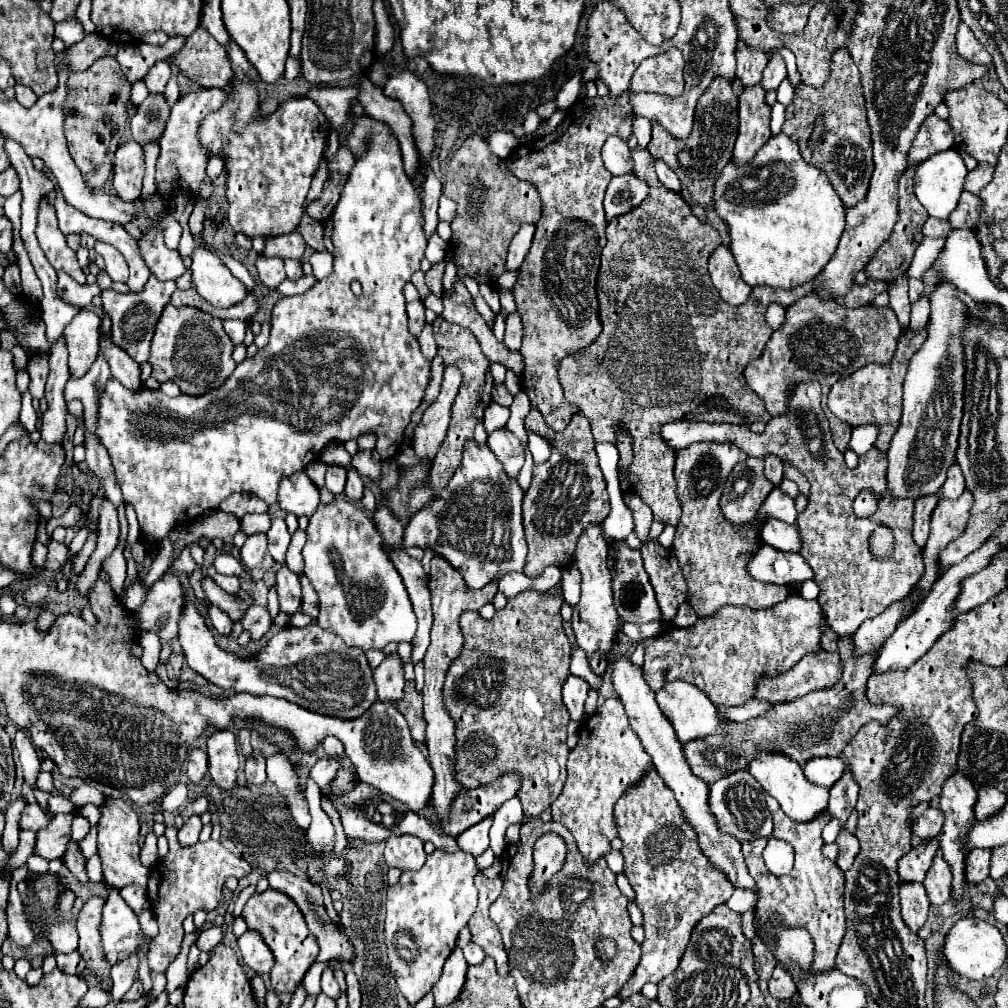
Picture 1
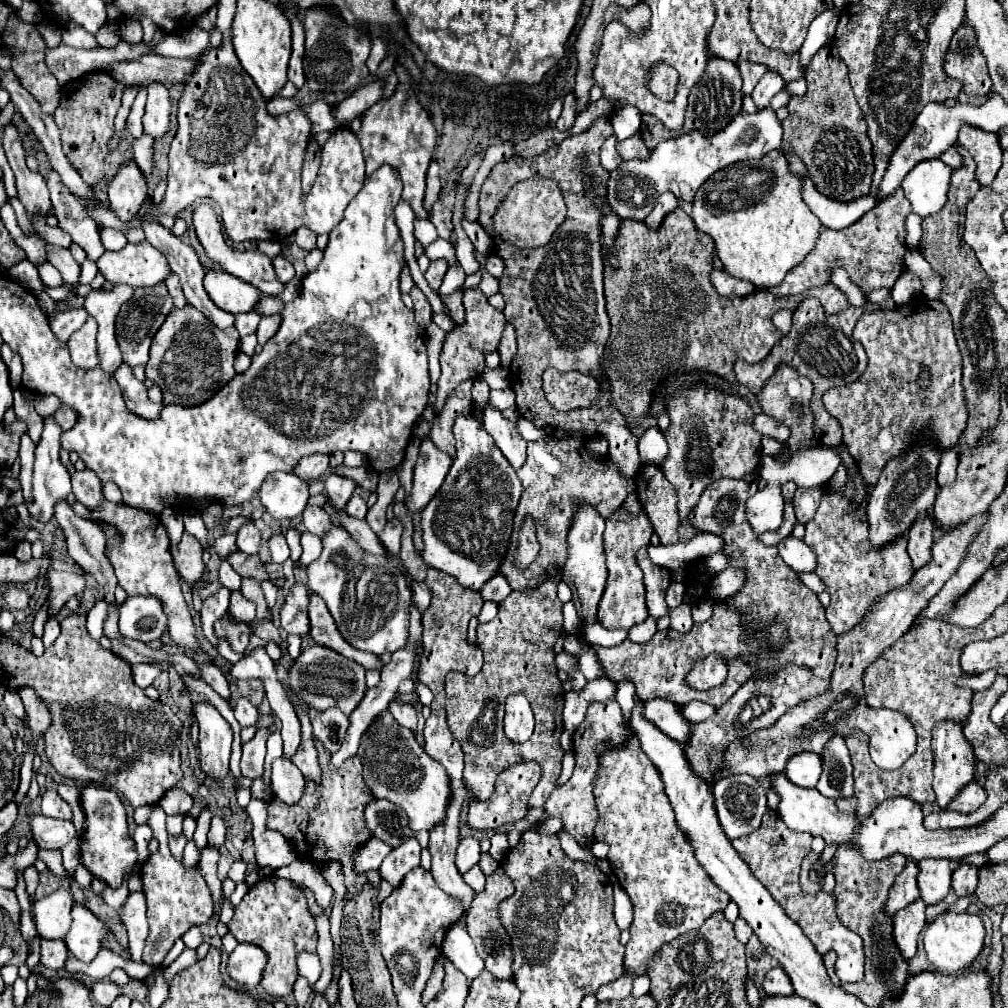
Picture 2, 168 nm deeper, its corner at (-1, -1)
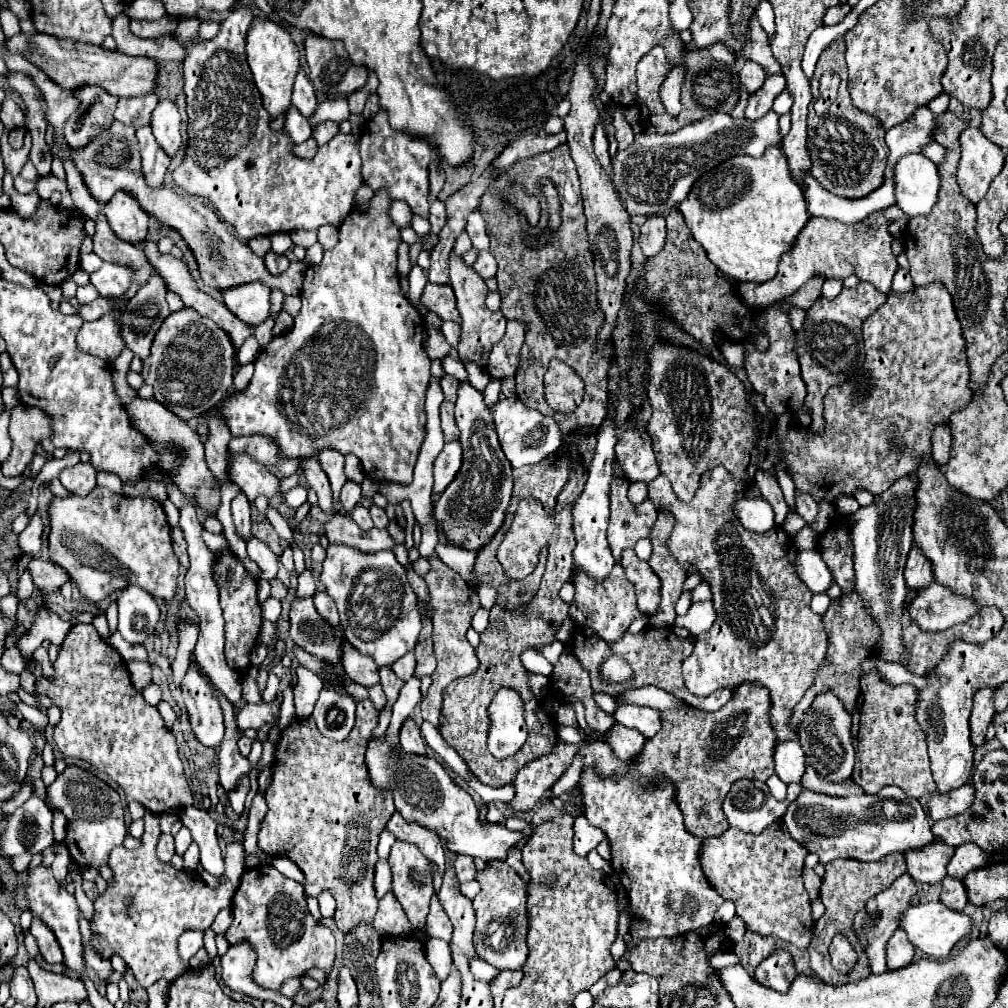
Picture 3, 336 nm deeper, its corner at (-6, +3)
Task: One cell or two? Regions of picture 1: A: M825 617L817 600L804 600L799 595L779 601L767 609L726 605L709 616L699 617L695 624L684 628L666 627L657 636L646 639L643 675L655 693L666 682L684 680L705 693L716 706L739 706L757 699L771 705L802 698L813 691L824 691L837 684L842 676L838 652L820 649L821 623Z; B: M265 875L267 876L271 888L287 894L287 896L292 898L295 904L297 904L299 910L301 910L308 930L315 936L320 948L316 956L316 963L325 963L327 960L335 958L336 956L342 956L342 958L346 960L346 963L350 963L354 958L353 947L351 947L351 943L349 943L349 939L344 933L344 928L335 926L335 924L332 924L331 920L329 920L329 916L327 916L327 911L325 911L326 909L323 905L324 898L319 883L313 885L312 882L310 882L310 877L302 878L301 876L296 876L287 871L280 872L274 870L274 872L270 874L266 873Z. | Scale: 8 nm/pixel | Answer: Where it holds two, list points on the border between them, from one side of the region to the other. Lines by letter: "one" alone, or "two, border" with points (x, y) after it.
A: two, border (820, 649), (805, 653), (784, 671), (761, 675), (756, 680), (753, 698)
B: one

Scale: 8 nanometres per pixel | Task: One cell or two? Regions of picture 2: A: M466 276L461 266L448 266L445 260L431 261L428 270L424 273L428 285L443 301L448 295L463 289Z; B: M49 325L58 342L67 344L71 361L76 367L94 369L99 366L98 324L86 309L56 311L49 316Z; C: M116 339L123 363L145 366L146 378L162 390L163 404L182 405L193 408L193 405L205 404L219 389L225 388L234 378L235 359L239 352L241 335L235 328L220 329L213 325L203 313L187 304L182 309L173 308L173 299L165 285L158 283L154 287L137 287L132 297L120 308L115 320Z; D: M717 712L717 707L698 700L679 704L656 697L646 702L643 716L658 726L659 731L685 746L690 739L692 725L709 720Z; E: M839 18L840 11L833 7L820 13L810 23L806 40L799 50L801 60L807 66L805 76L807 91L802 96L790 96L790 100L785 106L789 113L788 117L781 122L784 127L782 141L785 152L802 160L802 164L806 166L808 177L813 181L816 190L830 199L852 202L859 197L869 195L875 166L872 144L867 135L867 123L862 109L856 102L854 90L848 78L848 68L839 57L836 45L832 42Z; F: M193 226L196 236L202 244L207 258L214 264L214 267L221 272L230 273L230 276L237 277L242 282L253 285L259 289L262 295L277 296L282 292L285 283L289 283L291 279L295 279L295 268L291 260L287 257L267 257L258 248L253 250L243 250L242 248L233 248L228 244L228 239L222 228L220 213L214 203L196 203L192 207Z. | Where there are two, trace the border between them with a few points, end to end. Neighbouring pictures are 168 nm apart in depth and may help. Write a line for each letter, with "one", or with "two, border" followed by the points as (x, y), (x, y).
A: two, border (449, 266), (444, 273), (439, 289), (436, 291)
B: two, border (89, 316), (67, 339), (67, 343)
C: two, border (173, 308), (153, 336), (145, 366)
D: two, border (681, 704), (681, 712), (692, 724)
E: two, border (831, 41), (826, 42), (806, 65)
F: two, border (273, 259), (272, 264), (275, 274), (283, 284)

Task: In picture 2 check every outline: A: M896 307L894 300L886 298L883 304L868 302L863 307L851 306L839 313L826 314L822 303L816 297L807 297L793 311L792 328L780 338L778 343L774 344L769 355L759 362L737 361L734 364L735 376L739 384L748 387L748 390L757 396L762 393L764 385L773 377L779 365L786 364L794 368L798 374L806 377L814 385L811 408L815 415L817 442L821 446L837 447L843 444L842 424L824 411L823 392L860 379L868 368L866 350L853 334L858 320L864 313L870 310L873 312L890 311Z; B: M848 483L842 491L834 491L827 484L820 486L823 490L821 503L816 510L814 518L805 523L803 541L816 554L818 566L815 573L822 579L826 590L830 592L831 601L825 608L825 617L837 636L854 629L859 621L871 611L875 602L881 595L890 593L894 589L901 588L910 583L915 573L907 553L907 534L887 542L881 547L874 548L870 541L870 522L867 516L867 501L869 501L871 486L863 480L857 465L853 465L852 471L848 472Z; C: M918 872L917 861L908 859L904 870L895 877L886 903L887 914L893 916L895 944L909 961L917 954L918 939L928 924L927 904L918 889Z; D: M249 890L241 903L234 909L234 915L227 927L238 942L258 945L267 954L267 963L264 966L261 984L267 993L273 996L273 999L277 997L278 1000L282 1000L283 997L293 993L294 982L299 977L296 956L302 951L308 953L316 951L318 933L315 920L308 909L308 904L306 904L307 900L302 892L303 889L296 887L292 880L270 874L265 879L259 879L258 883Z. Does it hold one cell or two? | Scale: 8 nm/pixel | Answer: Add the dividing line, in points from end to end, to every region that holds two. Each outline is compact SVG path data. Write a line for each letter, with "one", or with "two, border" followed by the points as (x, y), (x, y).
A: one
B: one
C: two, border (919, 898), (911, 900), (893, 916)
D: one

